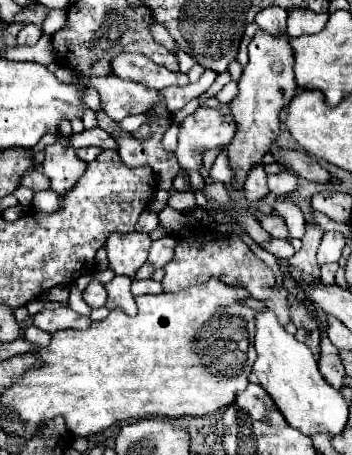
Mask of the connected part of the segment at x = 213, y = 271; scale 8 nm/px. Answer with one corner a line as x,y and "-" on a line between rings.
196,232
184,240
178,240
174,258
168,266
164,266
166,276
162,280
164,292
180,292
188,286
202,284
210,276
222,278
226,284
242,284
252,298
262,300
268,310
278,316
278,322
286,326
290,322
290,292
284,286
278,286
274,272
254,256
254,252
244,244
240,234
214,234
212,232

